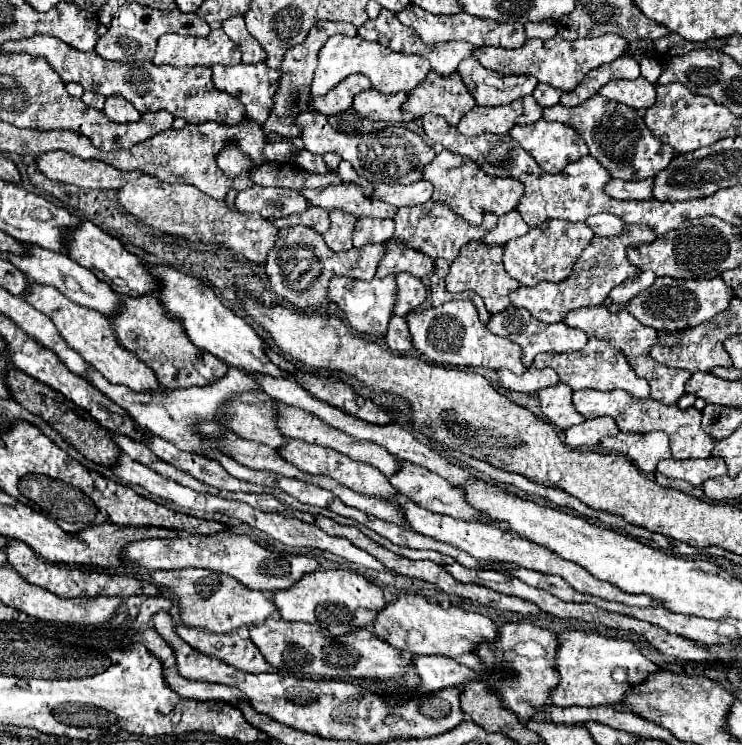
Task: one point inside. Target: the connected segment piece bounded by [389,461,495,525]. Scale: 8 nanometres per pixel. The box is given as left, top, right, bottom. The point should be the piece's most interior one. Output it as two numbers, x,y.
428,490

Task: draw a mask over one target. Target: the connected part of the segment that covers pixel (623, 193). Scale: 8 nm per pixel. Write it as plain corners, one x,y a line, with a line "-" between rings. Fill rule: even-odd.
611,179
605,187
607,195
619,201
649,201
653,191
653,179
643,181
623,181
623,179

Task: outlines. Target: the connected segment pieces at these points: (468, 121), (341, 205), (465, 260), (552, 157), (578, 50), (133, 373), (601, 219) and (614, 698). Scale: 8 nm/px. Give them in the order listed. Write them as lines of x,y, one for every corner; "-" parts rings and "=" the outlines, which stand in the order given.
513,101
511,105
499,107
475,107
467,115
461,117
457,131
463,135
479,135
479,133
497,133
507,135
509,129
515,125
515,119
523,113
523,103
=
343,181
339,185
329,185
325,189
303,189
303,195
311,205
323,207
323,209
343,209
345,213
351,213
355,219
359,217
377,217
377,219
389,219
395,215
397,207
387,205
377,199
367,199
359,185
=
471,241
467,243
459,257
451,263
451,271
445,279
447,289
451,293
459,291
473,291
483,297
485,307
489,313
499,313
509,305
509,293
519,287
519,281
515,281
505,269
503,269
503,249
505,245
483,245
483,241
=
539,119
531,125
515,125
509,133
537,163
539,167
543,167
547,173
559,173
563,171
569,163
579,161
581,157
585,157
589,153
585,141
579,137
579,133
575,133
575,129
571,129
569,125
557,123
557,121
545,121
=
559,35
547,41
541,39
529,39
527,45
519,49
501,49
501,47
477,47
475,53
471,53
485,69
491,69
495,73
503,75
533,75
539,83
547,83
551,87
569,91
579,85
579,81
589,73
591,69
609,63
623,55
627,47
627,41
619,35
603,35
597,39
575,39
565,41
=
31,283
31,289
29,289
25,299
37,311
45,313
55,323
55,327
59,329
63,339
77,353
81,353
83,359
89,361
105,379
109,379
115,385
127,385
129,389
139,389
139,393
159,389
159,381
157,381
155,373
143,361
135,359
135,355
129,349
123,349
123,345
119,345
119,341
113,337
109,317
105,317
105,315
101,315
101,313
97,313
93,309
75,305
71,299
61,295
57,289
47,287
47,285
39,285
39,283
=
611,213
593,215
593,217
587,219
587,223
589,223
591,229
595,231
595,235
599,235
599,237
615,237
615,235
627,231
623,219
611,215
=
563,631
559,633
557,669
561,673
559,685
553,689
553,705
559,707
597,707
619,705
629,687
639,685
647,677
661,673
663,669
649,661
631,641
603,637
595,631

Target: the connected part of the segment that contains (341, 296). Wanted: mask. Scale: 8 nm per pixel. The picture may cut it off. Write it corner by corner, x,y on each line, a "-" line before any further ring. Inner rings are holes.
387,275
383,279
373,277
371,281
355,281
355,279
349,279
349,277
335,277
335,279
331,279
327,297
329,297
329,301
339,305
339,309
345,313
349,325
355,331
383,337
385,331
387,331
387,321
393,313
395,277
391,277
391,275

